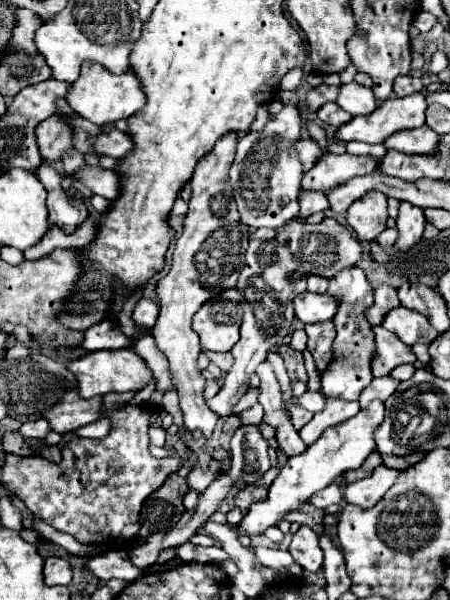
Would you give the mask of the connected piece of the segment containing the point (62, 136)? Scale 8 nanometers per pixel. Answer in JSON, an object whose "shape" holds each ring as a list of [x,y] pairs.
{"shape":[[[54,114],[40,122],[40,154],[44,162],[58,162],[62,156],[74,148],[72,146],[72,126],[62,114]]]}

